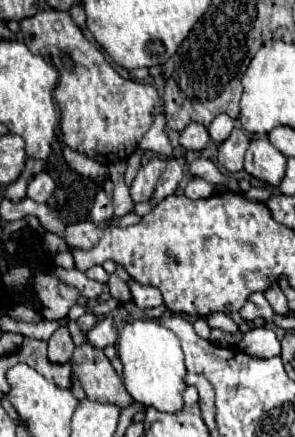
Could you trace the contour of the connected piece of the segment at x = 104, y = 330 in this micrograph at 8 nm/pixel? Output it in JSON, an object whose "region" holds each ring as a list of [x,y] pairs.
{"region":[[[103,317],[101,321],[95,323],[93,329],[87,331],[87,343],[93,343],[93,347],[97,347],[97,349],[115,345],[117,337],[119,337],[119,333],[117,333],[117,327],[111,317]]]}

